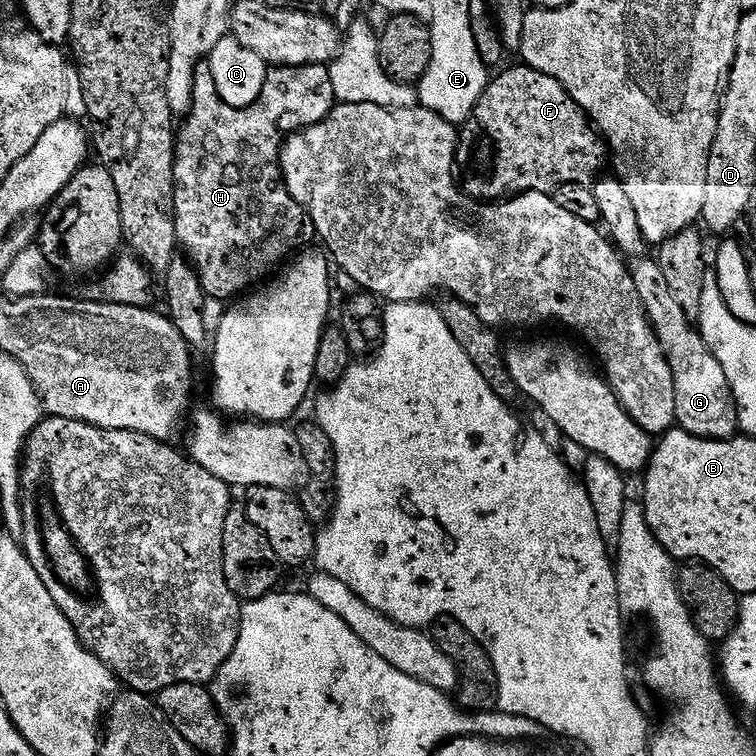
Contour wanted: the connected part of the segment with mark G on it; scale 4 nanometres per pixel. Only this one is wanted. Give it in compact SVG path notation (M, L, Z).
M650 256L633 257L628 264L634 288L644 306L644 313L651 322L664 357L670 366L674 379L675 418L677 427L684 431L708 439L731 439L737 433L737 408L721 363L700 336L699 329L682 306L675 301L666 286L661 267Z

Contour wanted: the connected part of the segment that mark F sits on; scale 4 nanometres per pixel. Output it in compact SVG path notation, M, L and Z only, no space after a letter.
M516 62L513 68L504 68L489 79L472 112L459 125L456 164L459 171L464 171L462 187L469 196L495 202L518 192L551 193L566 182L588 184L597 179L599 168L606 164L606 145L588 115L557 80L526 63Z

